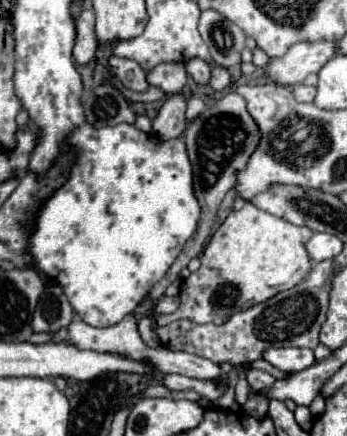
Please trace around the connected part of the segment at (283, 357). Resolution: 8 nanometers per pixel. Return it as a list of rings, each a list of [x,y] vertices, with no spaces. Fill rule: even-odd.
[[[274,348],[262,354],[274,368],[282,372],[298,372],[314,364],[314,352],[310,348]]]

